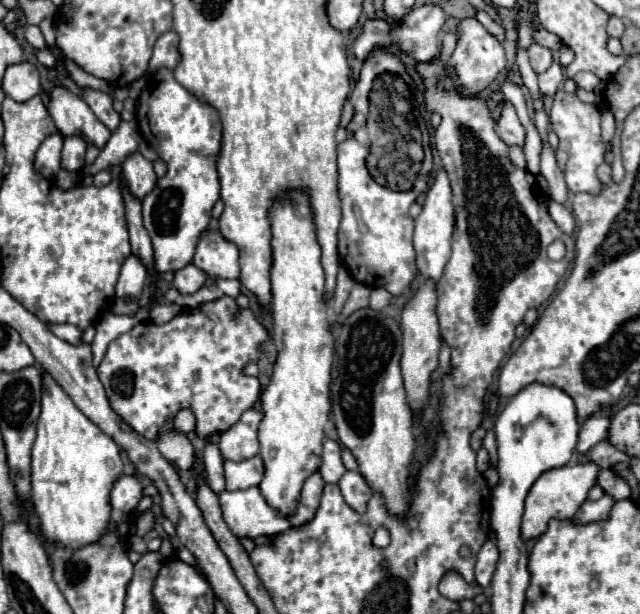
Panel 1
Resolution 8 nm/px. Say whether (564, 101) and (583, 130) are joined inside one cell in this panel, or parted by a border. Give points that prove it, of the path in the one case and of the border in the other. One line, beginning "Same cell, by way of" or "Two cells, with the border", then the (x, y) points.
Same cell, by way of (572, 118)

